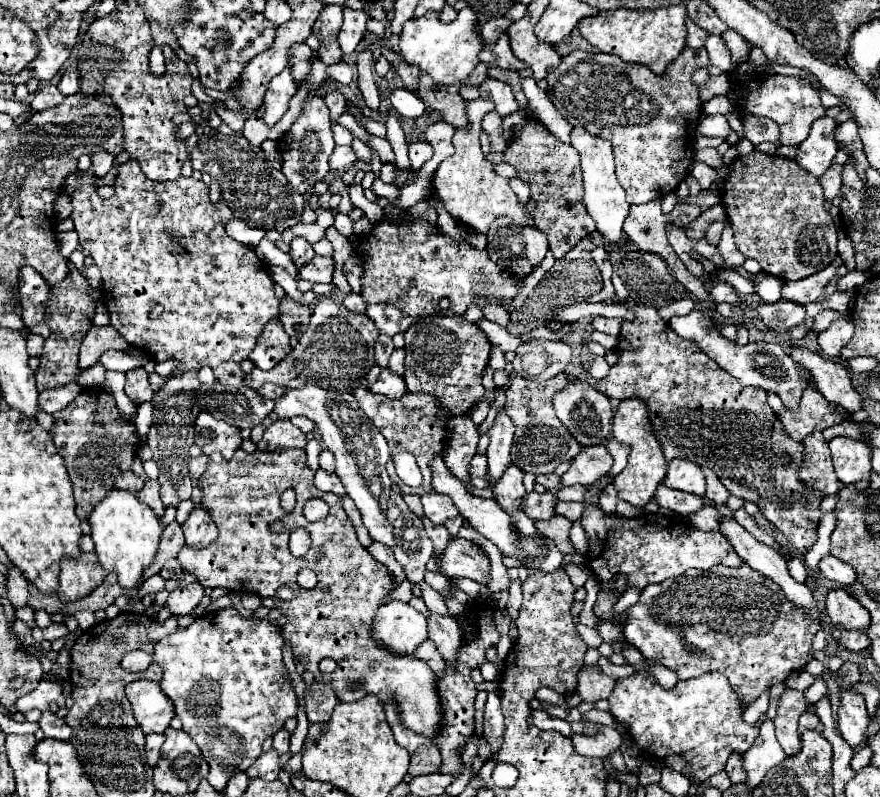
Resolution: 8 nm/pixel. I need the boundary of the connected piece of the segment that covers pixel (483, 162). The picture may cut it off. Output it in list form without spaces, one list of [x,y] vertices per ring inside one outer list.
[[[485,98],[467,100],[465,110],[467,110],[469,126],[459,128],[453,134],[453,146],[457,152],[451,158],[443,160],[433,176],[433,188],[435,188],[437,198],[443,202],[445,210],[455,220],[459,220],[461,224],[465,224],[477,232],[483,232],[483,234],[489,230],[489,224],[497,216],[503,216],[503,214],[513,218],[513,222],[517,222],[517,224],[527,224],[527,218],[523,214],[523,204],[511,190],[509,180],[497,176],[493,170],[493,164],[481,152],[481,144],[479,144],[481,120],[487,112],[493,112],[493,100],[485,100]]]

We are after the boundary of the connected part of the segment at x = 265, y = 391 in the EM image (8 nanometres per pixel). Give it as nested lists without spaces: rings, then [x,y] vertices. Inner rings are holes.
[[[265,384],[263,388],[257,390],[263,398],[269,398],[269,400],[279,400],[281,396],[287,394],[287,388],[281,388],[281,386],[275,386],[275,384]]]

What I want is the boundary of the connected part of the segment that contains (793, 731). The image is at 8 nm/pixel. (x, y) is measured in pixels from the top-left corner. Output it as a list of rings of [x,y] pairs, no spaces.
[[[787,688],[777,702],[777,716],[775,716],[775,732],[777,740],[783,746],[783,752],[787,756],[793,756],[801,750],[801,736],[797,730],[797,720],[805,712],[807,700],[803,692]]]

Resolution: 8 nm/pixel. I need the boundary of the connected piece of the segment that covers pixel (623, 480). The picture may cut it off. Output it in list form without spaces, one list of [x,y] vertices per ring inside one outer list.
[[[621,400],[617,410],[615,410],[611,426],[613,426],[613,436],[619,442],[625,442],[625,444],[631,446],[627,468],[619,476],[615,476],[613,486],[619,492],[621,500],[627,500],[629,504],[643,508],[653,498],[657,486],[665,478],[667,464],[669,464],[665,460],[663,452],[661,452],[661,446],[657,444],[657,438],[653,436],[653,430],[651,430],[651,424],[649,424],[649,412],[645,408],[645,402],[641,402],[641,400]]]

